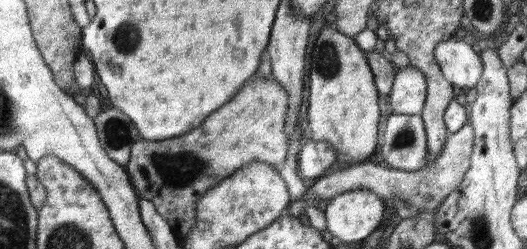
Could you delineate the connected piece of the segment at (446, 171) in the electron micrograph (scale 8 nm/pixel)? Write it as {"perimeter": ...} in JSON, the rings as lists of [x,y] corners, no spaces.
{"perimeter":[[[466,123],[458,132],[449,133],[442,153],[434,160],[430,160],[430,165],[426,164],[418,171],[402,171],[391,168],[385,164],[356,164],[350,166],[348,170],[324,176],[320,180],[309,182],[308,192],[304,199],[310,203],[318,205],[320,201],[332,200],[334,197],[352,190],[368,190],[376,194],[378,198],[384,200],[399,198],[404,201],[415,212],[434,212],[450,195],[460,183],[462,178],[468,173],[470,167],[470,155],[474,146],[474,129],[470,123]]]}

